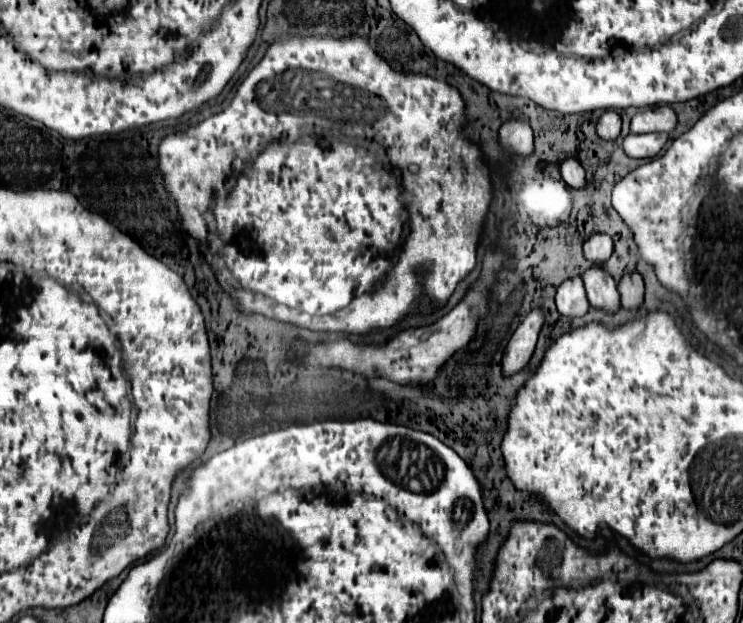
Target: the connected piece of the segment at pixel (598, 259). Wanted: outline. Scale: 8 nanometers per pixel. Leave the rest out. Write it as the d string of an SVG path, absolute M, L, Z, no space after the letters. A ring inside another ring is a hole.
M594 233L586 243L584 243L584 257L592 265L606 263L612 255L612 239L602 233Z

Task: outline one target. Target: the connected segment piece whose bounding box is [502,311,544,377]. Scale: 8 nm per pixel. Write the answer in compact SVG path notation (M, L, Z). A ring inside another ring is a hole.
M530 311L526 315L526 319L520 323L520 327L514 331L508 347L506 347L506 355L502 359L502 375L510 377L518 371L522 371L536 347L536 339L540 333L540 327L544 323L544 313L542 311Z

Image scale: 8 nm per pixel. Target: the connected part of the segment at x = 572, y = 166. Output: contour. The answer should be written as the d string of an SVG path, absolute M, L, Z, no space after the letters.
M564 159L564 163L560 165L560 175L572 189L584 189L586 187L584 169L576 159Z

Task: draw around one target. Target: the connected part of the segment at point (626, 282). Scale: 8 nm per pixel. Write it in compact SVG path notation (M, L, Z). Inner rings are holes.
M640 273L624 275L618 283L618 291L622 297L622 305L626 309L638 309L644 303L644 281Z

